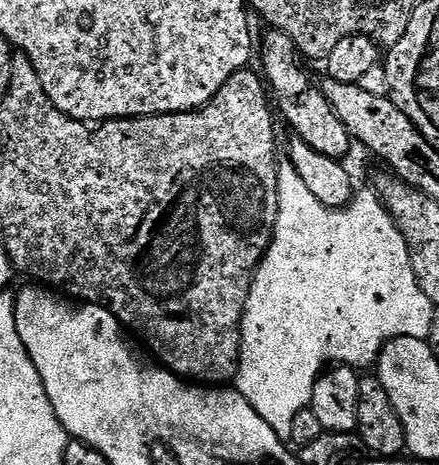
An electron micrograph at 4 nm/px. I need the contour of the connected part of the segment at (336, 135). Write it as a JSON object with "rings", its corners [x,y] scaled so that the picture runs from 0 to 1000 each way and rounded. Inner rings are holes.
{"rings":[[[617,62],[590,97],[590,131],[599,135],[599,166],[613,189],[629,237],[645,243],[651,260],[672,277],[670,286],[718,325],[747,340],[779,344],[797,325],[804,299],[795,280],[772,256],[765,228],[754,226],[738,200],[713,178],[690,144],[683,114],[670,88],[645,69]]]}

